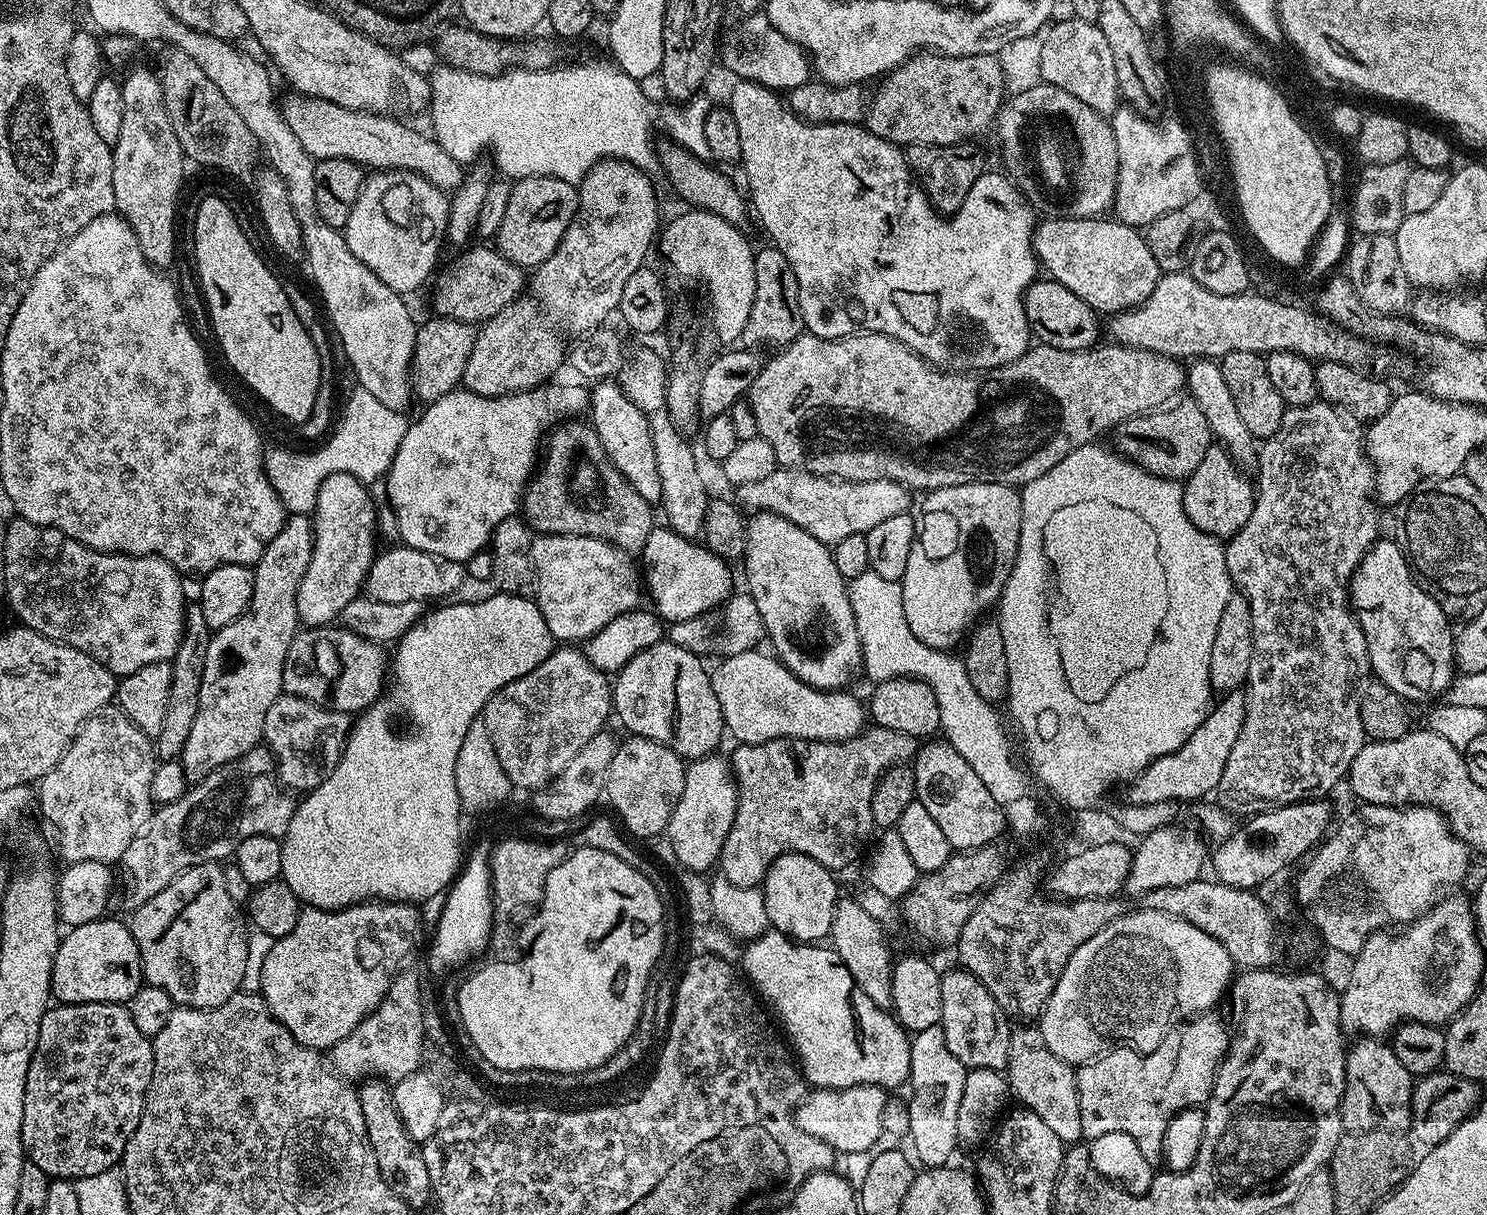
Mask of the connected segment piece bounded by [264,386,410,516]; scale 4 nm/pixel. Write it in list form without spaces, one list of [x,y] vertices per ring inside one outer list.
[[[359,386],[353,389],[340,412],[340,421],[335,421],[321,448],[313,452],[291,452],[288,448],[269,447],[265,451],[264,473],[270,486],[274,486],[285,513],[294,516],[315,513],[318,490],[330,474],[350,474],[361,482],[376,480],[379,476],[380,479],[387,477],[388,467],[394,462],[394,454],[398,454],[402,438],[406,438],[409,417],[404,412],[395,412],[378,402],[369,390]]]

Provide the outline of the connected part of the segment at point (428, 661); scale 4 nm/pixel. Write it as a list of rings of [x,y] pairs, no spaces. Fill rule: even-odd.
[[[497,591],[495,595],[488,596],[485,600],[476,600],[473,604],[441,603],[439,606],[433,607],[436,608],[433,612],[432,609],[425,611],[424,615],[417,620],[416,625],[401,640],[395,641],[396,653],[391,653],[390,656],[390,687],[387,689],[386,695],[377,700],[373,707],[365,708],[355,717],[352,730],[348,733],[348,741],[344,743],[338,766],[334,766],[330,775],[297,803],[296,812],[292,815],[290,826],[282,838],[280,875],[284,884],[290,886],[290,890],[294,890],[301,905],[309,908],[324,908],[328,912],[348,908],[351,904],[376,901],[419,905],[420,900],[432,900],[436,895],[440,896],[457,877],[462,865],[462,852],[460,854],[462,809],[458,787],[455,785],[454,764],[462,740],[466,737],[471,723],[483,713],[484,707],[488,705],[493,694],[502,690],[502,686],[506,686],[510,682],[530,674],[530,670],[542,666],[542,662],[546,662],[546,658],[558,644],[550,634],[550,626],[546,626],[546,618],[542,618],[542,610],[538,610],[535,599],[528,597],[527,600],[527,595],[509,594],[502,591]],[[388,712],[408,712],[413,726],[416,727],[416,732],[408,732],[405,736],[399,736],[392,729],[392,716]]]

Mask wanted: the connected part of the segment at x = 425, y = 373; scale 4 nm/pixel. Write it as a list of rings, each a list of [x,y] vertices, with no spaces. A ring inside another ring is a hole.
[[[435,318],[421,323],[416,329],[416,351],[412,358],[411,389],[415,399],[431,402],[446,394],[457,391],[461,387],[466,370],[466,362],[470,358],[470,350],[474,350],[477,329],[466,322]]]

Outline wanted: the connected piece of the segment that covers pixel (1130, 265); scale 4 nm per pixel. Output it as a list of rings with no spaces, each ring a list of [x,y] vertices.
[[[1044,218],[1033,233],[1033,251],[1041,269],[1072,290],[1098,314],[1127,312],[1146,302],[1162,275],[1147,239],[1115,218],[1067,220]]]

